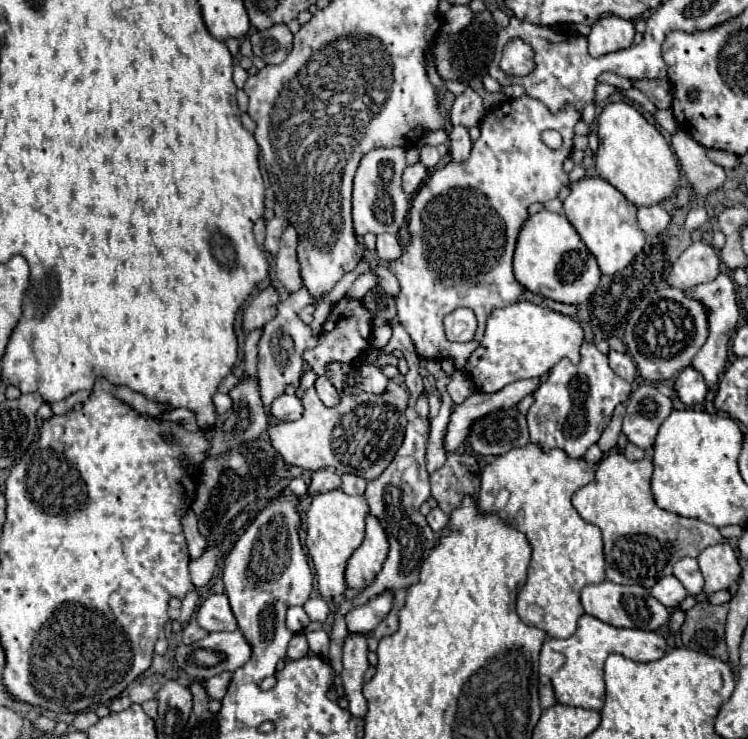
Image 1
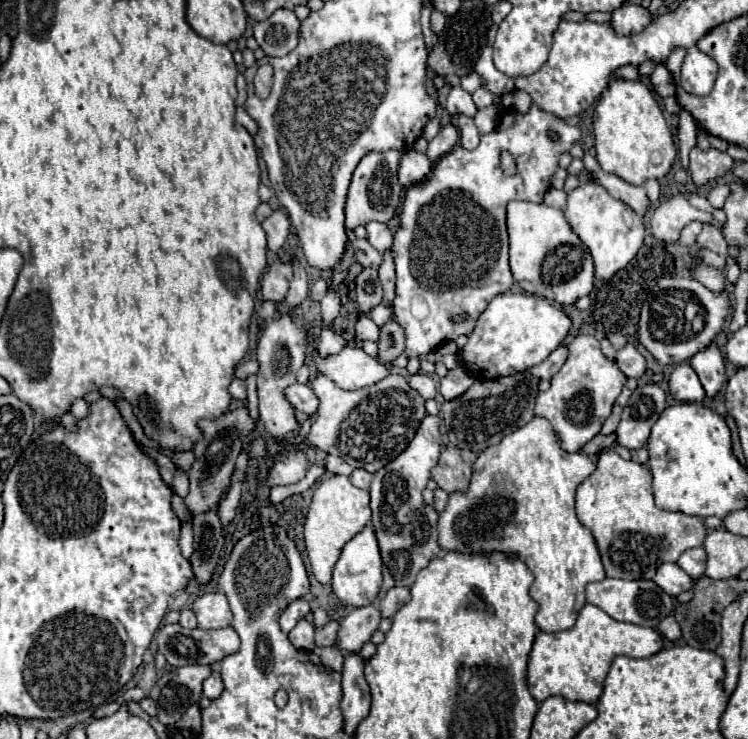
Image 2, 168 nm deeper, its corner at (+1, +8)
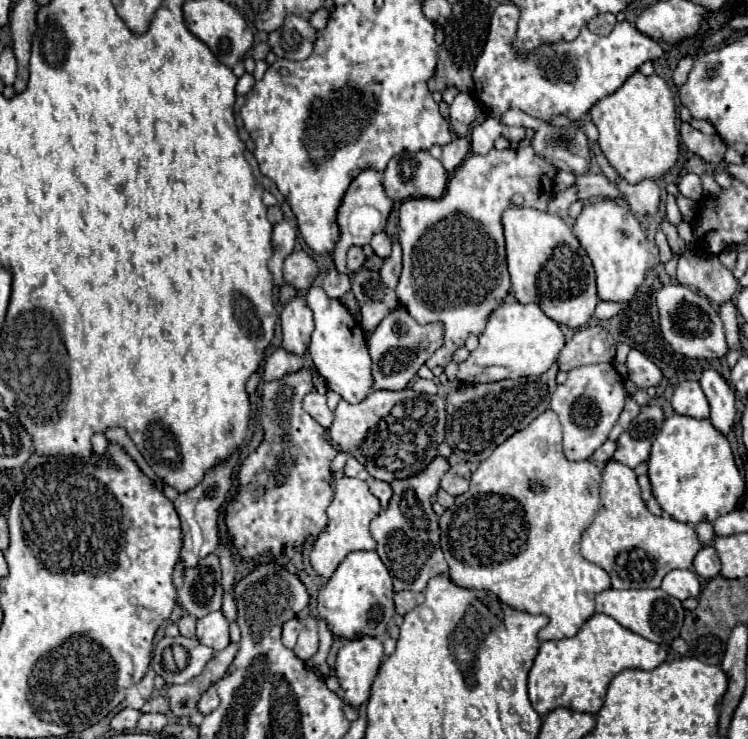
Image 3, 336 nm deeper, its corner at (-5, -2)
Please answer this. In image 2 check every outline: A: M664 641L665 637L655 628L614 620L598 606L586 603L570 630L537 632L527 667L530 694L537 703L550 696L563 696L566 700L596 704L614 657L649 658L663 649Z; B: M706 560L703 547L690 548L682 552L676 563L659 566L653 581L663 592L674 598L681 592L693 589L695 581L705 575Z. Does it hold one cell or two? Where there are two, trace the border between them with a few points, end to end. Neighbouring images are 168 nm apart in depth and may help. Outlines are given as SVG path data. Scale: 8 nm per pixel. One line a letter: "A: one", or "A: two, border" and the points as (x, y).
A: one
B: two, border (674, 563), (677, 563), (695, 580)

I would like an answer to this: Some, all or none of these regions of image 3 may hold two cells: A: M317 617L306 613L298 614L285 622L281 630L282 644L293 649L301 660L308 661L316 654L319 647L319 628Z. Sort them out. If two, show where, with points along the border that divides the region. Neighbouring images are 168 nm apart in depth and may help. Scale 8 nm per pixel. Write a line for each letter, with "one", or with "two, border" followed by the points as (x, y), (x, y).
A: two, border (296, 617), (299, 619), (301, 628), (293, 649)

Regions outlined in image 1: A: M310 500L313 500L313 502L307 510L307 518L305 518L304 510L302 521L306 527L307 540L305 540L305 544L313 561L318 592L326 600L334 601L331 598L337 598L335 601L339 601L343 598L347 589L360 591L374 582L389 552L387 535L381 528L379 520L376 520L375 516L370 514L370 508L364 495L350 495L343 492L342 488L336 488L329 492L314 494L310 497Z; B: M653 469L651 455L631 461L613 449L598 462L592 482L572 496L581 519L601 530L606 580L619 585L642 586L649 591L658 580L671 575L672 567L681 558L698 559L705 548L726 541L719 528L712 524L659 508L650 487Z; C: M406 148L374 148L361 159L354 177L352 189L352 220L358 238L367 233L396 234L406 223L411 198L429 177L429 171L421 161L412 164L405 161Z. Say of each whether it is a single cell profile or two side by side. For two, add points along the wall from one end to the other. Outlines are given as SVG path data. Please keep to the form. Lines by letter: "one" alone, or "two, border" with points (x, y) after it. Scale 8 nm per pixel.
A: two, border (369, 512), (365, 518), (362, 542), (346, 560), (343, 577), (344, 583), (348, 588)
B: one
C: two, border (409, 163), (402, 171), (401, 186), (410, 198)

